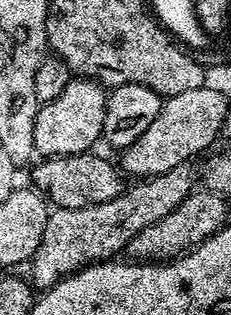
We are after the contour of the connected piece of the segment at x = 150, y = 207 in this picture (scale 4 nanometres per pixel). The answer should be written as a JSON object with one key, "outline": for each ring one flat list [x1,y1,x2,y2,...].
{"outline":[[182,163,177,165,177,169,169,169,169,173,132,182,122,195,101,204,85,205,84,208,55,207,45,221,41,245,37,245,37,253,29,260,30,282,36,288,46,289,91,263,111,261,118,256,115,255,118,251,126,252,129,241,133,241,145,225,153,225,161,221,161,217,169,217,169,213,185,201,189,192,196,190,197,171,193,168,191,163]]}

